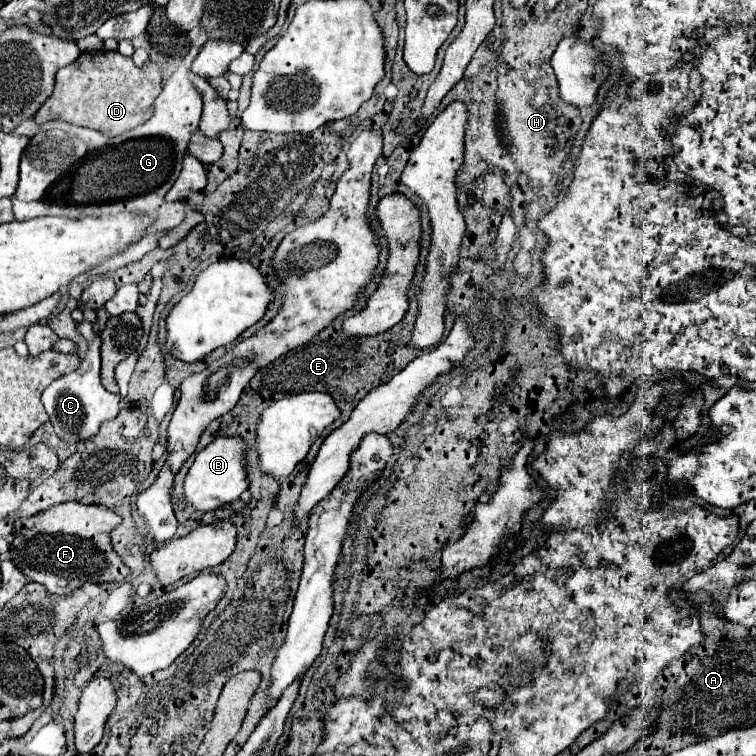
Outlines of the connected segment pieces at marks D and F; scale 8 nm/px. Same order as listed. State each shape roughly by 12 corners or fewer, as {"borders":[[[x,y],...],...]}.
{"borders":[[[86,50],[56,74],[38,124],[106,136],[144,124],[162,70]],[[64,502],[14,522],[10,560],[52,594],[130,574],[122,518]]]}

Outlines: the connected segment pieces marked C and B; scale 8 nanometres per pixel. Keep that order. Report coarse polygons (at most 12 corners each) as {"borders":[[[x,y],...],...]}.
{"borders":[[[78,331],[88,352],[42,394],[66,442],[94,436],[118,416],[120,394],[100,382],[101,340]],[[240,438],[210,442],[184,478],[204,514],[248,488]]]}

